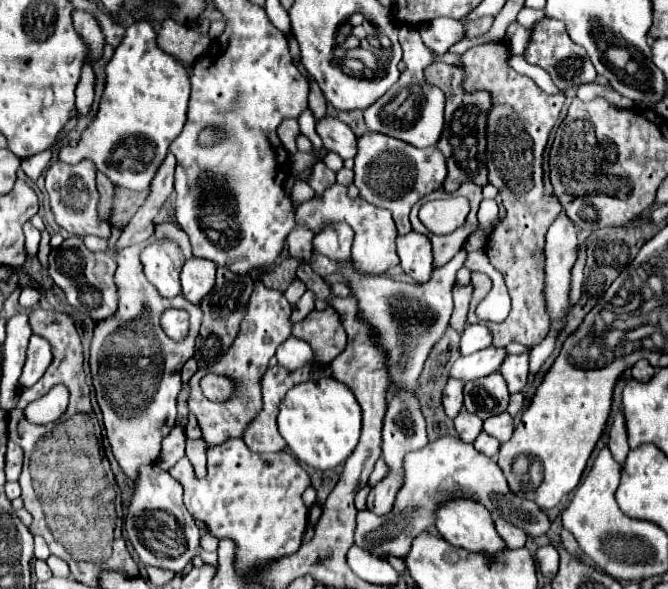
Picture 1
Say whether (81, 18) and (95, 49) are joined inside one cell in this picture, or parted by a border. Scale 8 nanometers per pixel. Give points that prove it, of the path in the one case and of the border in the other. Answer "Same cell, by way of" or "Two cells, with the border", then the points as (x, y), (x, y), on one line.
Same cell, by way of (94, 33)

